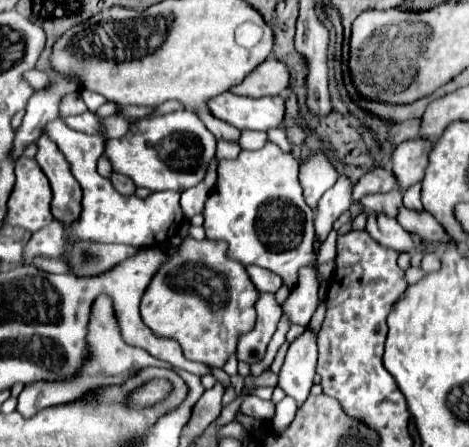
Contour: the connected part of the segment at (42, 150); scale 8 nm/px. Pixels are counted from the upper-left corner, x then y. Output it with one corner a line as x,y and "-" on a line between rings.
43,132
41,138
37,140
37,148
39,150
35,160
45,170
45,176
49,178
53,190
51,212
59,222
73,222
75,218
79,218
79,206
81,206
79,184
73,178
61,150
47,136
47,132

